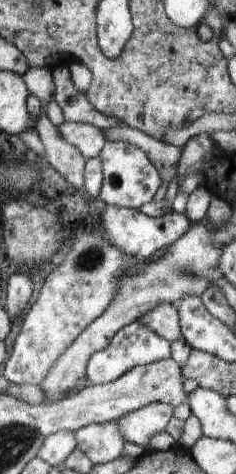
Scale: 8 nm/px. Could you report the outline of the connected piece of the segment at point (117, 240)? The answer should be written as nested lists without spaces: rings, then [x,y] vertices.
[[[107,206],[101,217],[103,217],[102,231],[107,235],[109,245],[145,260],[149,260],[160,248],[169,248],[192,225],[184,214],[175,213],[172,210],[162,217],[153,218],[144,215],[140,210]]]

